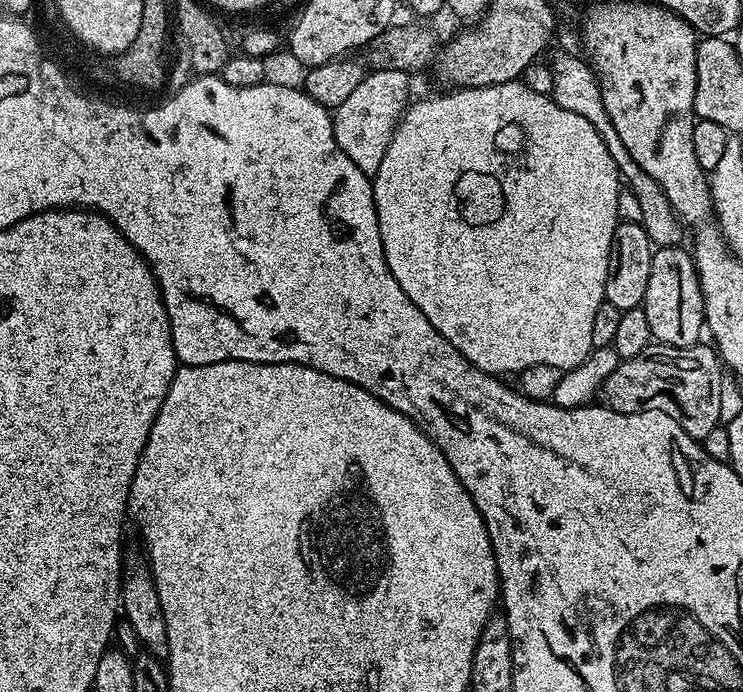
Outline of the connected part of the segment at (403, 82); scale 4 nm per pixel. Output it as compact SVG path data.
M387 66L372 71L365 73L357 89L332 112L335 141L342 152L369 178L375 176L381 166L390 138L411 99L409 73Z

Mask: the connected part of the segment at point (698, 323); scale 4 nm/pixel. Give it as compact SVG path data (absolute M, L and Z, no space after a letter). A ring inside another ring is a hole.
M657 247L653 251L650 282L646 286L646 298L642 307L650 321L653 341L668 344L672 348L691 348L693 344L701 343L706 328L704 299L696 273L696 261L687 247Z

